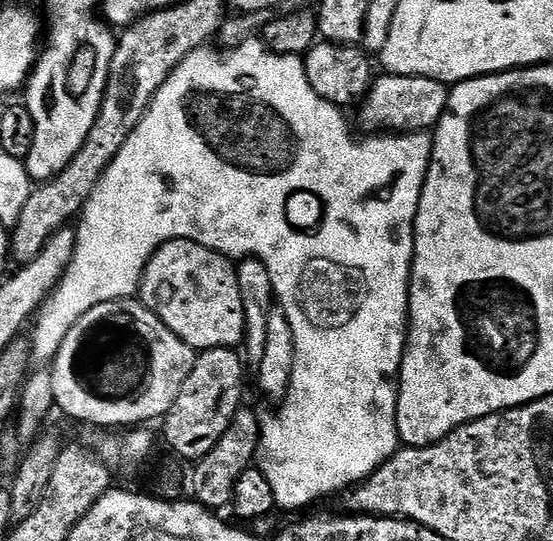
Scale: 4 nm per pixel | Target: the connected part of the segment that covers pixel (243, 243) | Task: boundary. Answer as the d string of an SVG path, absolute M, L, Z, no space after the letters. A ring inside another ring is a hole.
M248 39L242 41L240 45L224 48L224 53L218 53L210 47L200 47L194 49L178 67L173 70L167 77L166 83L155 92L155 98L151 100L151 105L147 108L146 115L141 119L139 126L129 135L129 139L121 147L121 151L113 159L113 163L109 163L109 167L103 173L103 178L97 183L97 187L92 191L91 198L87 200L83 207L83 212L77 221L77 232L75 234L75 254L71 256L71 265L67 268L67 272L63 274L63 280L55 286L54 293L47 298L39 307L39 312L34 318L35 324L35 341L39 345L51 344L51 347L58 346L63 340L64 335L71 330L73 323L77 323L77 319L81 319L81 315L85 315L85 311L93 311L93 307L97 307L101 303L109 303L110 301L122 301L131 299L138 294L139 283L143 279L143 269L147 266L147 262L154 255L155 251L161 248L166 241L192 241L201 247L211 249L214 253L220 253L222 257L228 259L242 259L244 257L255 257L265 265L265 271L269 273L271 280L271 292L274 300L277 302L278 308L283 310L285 319L291 328L291 338L295 344L295 362L293 363L293 371L291 372L291 382L287 388L287 396L283 398L278 406L279 413L275 413L272 417L263 417L259 427L259 448L257 450L257 468L260 469L269 481L269 487L275 496L275 504L281 510L283 509L301 509L305 505L311 505L318 497L323 497L326 493L335 493L338 489L346 490L348 487L354 487L360 481L365 480L374 469L378 469L383 462L389 460L396 449L400 448L399 432L395 426L395 395L397 392L397 378L399 376L399 364L403 361L403 346L407 342L407 326L409 318L407 315L407 295L411 292L411 262L415 255L415 216L419 210L419 200L421 199L421 191L423 190L423 181L427 178L427 169L431 165L431 142L432 134L427 131L416 131L414 133L400 133L398 135L363 135L360 141L355 141L355 137L351 134L351 129L347 126L347 121L343 118L344 110L338 105L322 101L317 95L317 91L313 91L313 87L309 87L309 79L303 70L303 57L293 55L281 55L274 53L268 49L259 39Z

